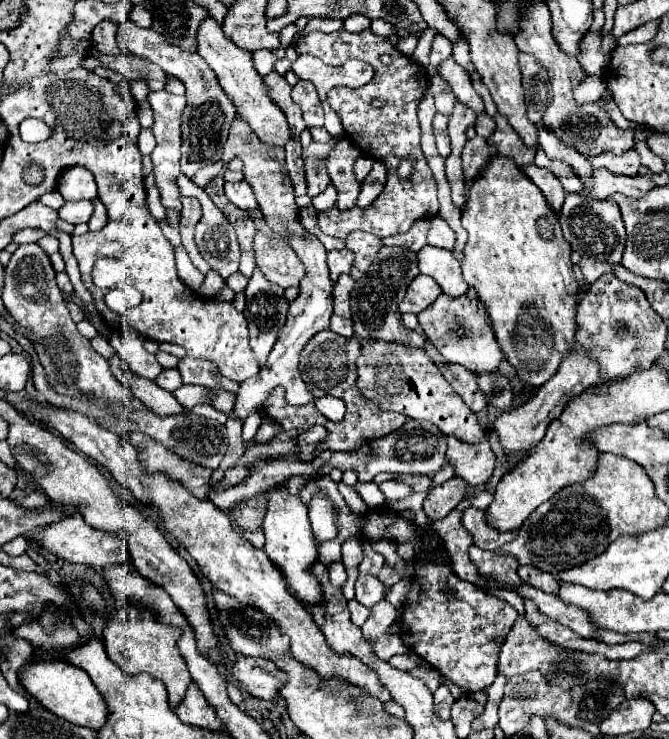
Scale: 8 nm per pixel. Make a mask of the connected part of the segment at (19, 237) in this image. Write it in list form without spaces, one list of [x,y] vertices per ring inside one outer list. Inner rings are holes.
[[[22,229],[22,231],[18,231],[16,235],[14,235],[14,243],[18,243],[18,245],[22,245],[22,243],[36,243],[40,237],[44,237],[44,235],[48,235],[48,233],[44,233],[44,231],[40,229]]]

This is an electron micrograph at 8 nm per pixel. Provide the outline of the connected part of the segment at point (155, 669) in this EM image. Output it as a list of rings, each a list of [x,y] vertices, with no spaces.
[[[126,605],[124,609],[110,615],[102,637],[110,661],[116,663],[124,675],[148,673],[154,679],[162,681],[168,691],[170,707],[176,707],[182,701],[182,695],[186,695],[186,687],[192,683],[190,673],[186,671],[186,663],[176,647],[180,633],[182,631],[178,631],[176,627],[166,627],[152,619],[152,611],[146,611],[136,605]]]

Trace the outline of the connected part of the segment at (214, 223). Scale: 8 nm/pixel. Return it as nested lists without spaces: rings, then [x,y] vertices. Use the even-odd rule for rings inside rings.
[[[180,175],[180,177],[178,177],[178,187],[180,187],[180,193],[182,193],[182,195],[192,195],[192,197],[196,197],[196,199],[200,201],[200,205],[202,205],[202,211],[204,211],[204,213],[202,213],[202,219],[198,221],[196,233],[194,233],[194,239],[196,239],[196,245],[198,245],[202,257],[204,257],[204,259],[210,263],[210,267],[212,267],[214,271],[218,271],[224,279],[230,277],[232,273],[238,271],[238,263],[240,263],[240,247],[238,247],[238,241],[236,241],[234,227],[232,227],[230,221],[224,217],[224,213],[212,203],[212,199],[208,197],[208,193],[206,193],[202,187],[194,185],[186,175]]]

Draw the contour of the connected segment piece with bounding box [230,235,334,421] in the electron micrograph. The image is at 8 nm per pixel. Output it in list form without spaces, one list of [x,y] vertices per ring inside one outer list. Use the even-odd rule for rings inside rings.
[[[308,235],[306,239],[290,239],[290,237],[286,237],[286,239],[290,241],[290,245],[294,247],[296,255],[298,255],[298,257],[302,259],[302,263],[306,265],[306,279],[302,279],[302,283],[300,283],[300,293],[298,293],[298,297],[290,303],[290,309],[288,309],[288,315],[286,315],[286,323],[284,323],[284,327],[282,327],[282,331],[280,331],[278,343],[274,345],[272,353],[268,355],[266,367],[262,367],[260,373],[258,373],[254,379],[246,379],[246,381],[240,385],[240,389],[238,389],[238,393],[236,393],[234,409],[230,411],[230,417],[232,417],[232,419],[244,421],[248,415],[258,413],[258,411],[262,409],[264,401],[268,399],[270,391],[272,391],[274,387],[278,387],[278,385],[282,385],[282,387],[286,389],[286,401],[288,401],[290,405],[306,405],[306,403],[312,403],[312,401],[314,401],[314,395],[310,393],[310,389],[304,385],[304,381],[302,381],[302,377],[300,377],[300,371],[298,371],[298,357],[300,357],[300,351],[304,349],[304,345],[306,345],[316,333],[320,333],[320,331],[324,331],[324,329],[330,329],[330,315],[332,315],[332,307],[334,307],[334,303],[332,303],[334,281],[330,279],[330,273],[328,273],[326,249],[322,247],[322,243],[318,243],[312,235]]]

